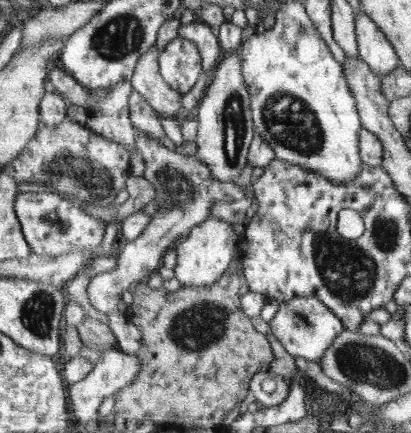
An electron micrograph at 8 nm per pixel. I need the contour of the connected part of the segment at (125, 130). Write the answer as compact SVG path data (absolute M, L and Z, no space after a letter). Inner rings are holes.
M132 80L118 82L108 89L104 104L100 106L100 114L89 119L88 126L96 134L102 134L104 138L113 139L122 144L126 150L137 150L136 126L132 125L130 113L130 96L133 91Z

